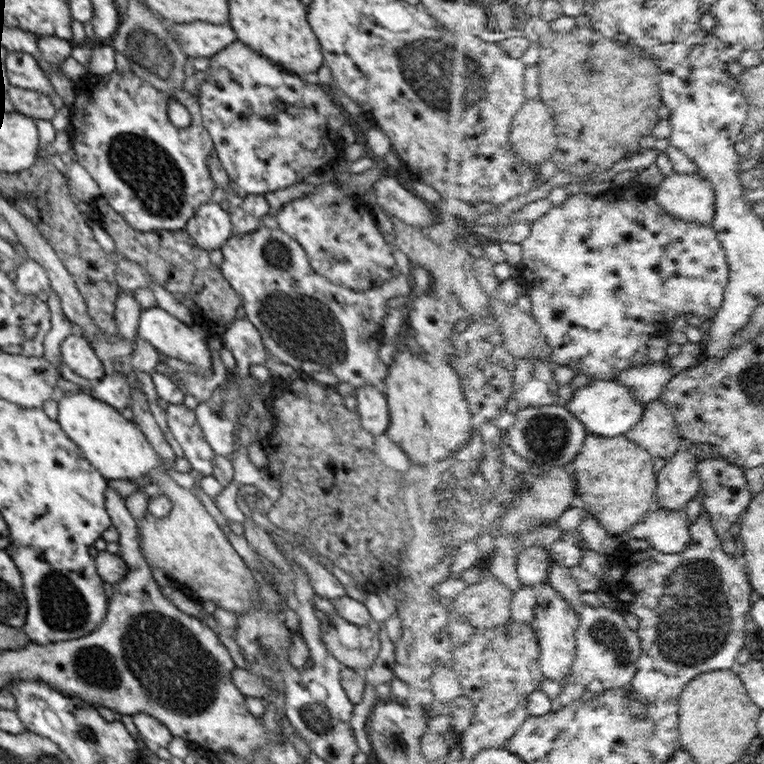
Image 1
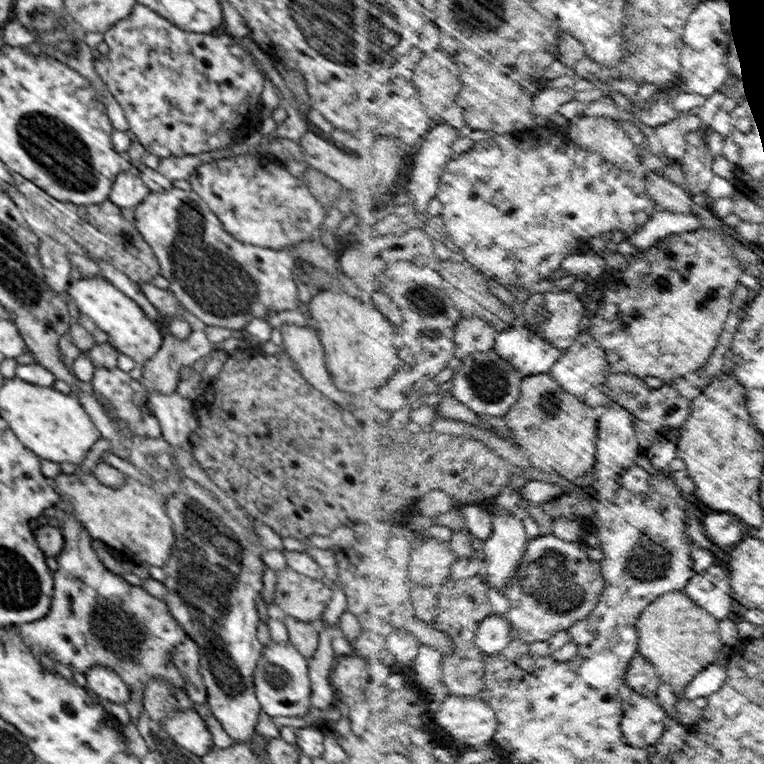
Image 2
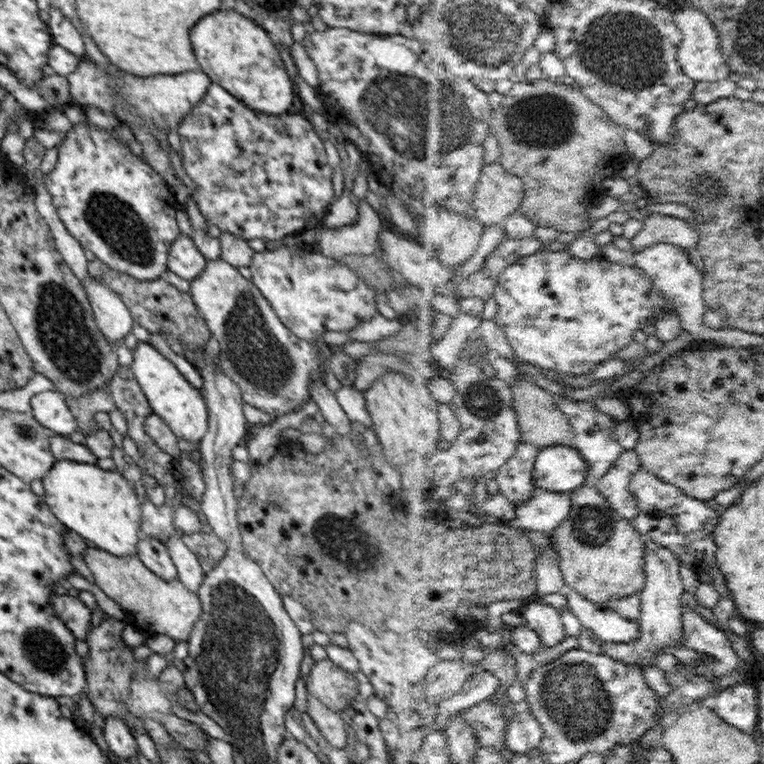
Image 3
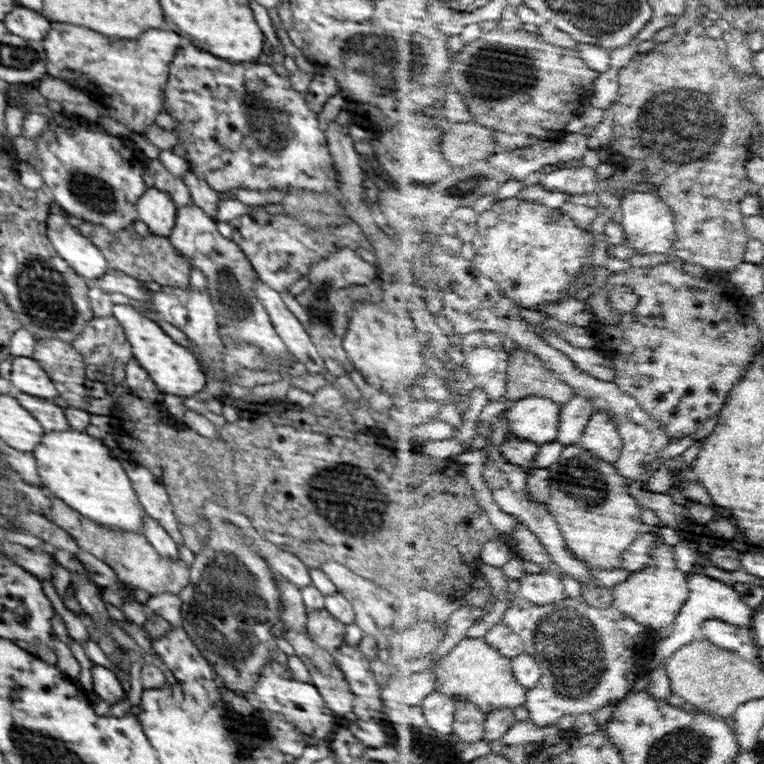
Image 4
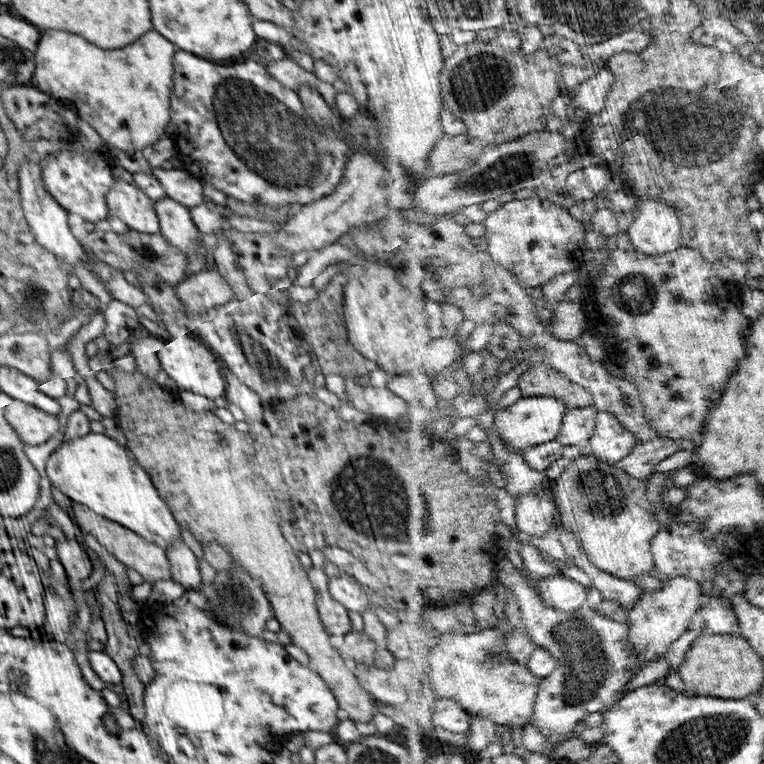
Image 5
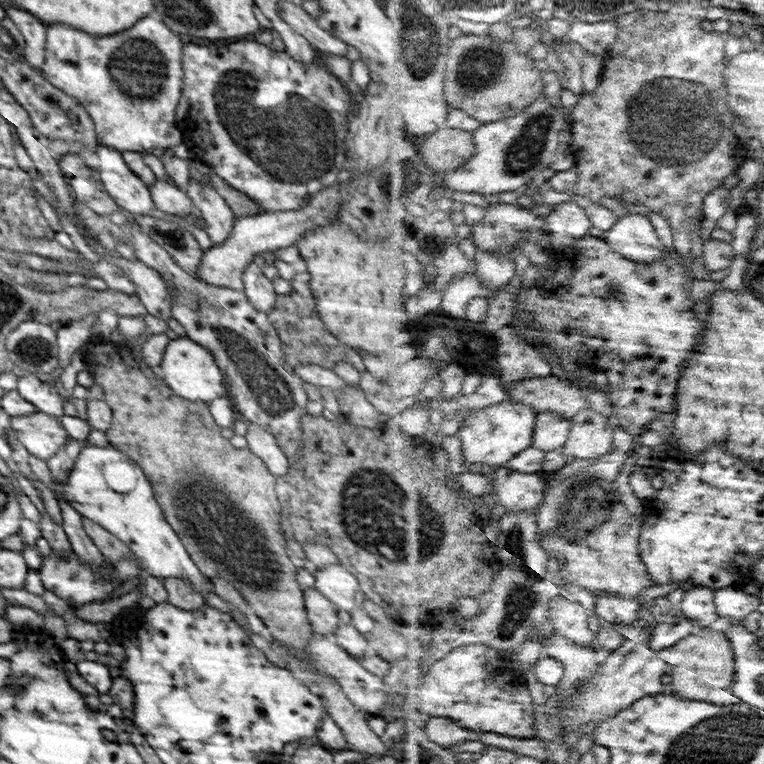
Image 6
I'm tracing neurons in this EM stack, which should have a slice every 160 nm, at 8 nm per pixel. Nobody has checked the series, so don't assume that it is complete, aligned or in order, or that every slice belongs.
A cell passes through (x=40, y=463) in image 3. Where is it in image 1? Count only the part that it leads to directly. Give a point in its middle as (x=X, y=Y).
(x=29, y=382)

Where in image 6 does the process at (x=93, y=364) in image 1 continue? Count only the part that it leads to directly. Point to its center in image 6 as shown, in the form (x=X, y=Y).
(x=31, y=387)

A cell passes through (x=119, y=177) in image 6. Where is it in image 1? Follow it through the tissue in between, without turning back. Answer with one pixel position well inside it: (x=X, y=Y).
(x=211, y=228)

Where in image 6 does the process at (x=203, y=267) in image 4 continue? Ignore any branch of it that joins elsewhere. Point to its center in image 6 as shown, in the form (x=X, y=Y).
(x=170, y=199)

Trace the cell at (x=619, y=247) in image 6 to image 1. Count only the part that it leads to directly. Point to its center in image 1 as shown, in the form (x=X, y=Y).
(x=693, y=197)

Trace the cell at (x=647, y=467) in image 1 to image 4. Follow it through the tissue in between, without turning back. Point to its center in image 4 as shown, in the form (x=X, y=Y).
(x=592, y=500)

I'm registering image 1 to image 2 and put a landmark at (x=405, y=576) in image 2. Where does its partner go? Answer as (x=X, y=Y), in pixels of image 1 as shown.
(x=452, y=631)

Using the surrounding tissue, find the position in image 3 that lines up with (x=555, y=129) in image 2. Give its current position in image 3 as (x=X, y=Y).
(x=619, y=239)

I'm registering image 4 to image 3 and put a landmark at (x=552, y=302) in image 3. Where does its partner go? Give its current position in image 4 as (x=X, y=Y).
(x=531, y=245)

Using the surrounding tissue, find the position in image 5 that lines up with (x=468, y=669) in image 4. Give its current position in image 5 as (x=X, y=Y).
(x=479, y=664)

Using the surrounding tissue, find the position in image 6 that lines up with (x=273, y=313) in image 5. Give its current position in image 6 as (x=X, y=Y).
(x=253, y=311)

